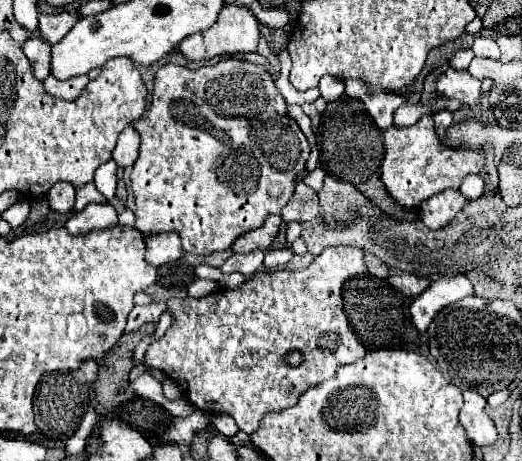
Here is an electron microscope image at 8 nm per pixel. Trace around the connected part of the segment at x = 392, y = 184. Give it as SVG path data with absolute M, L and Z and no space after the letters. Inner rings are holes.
M424 115L420 121L408 127L390 127L384 131L384 187L388 195L402 205L404 209L416 209L432 195L438 195L446 189L458 189L468 175L478 175L484 183L488 181L486 157L484 151L460 149L452 151L442 147L436 137L434 121L430 115Z

